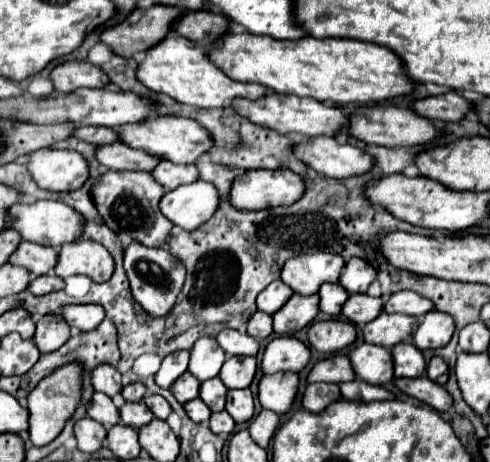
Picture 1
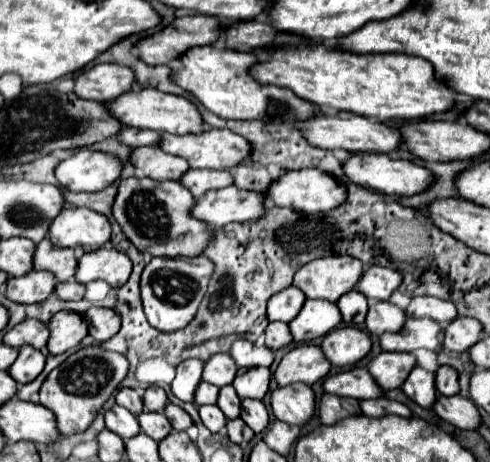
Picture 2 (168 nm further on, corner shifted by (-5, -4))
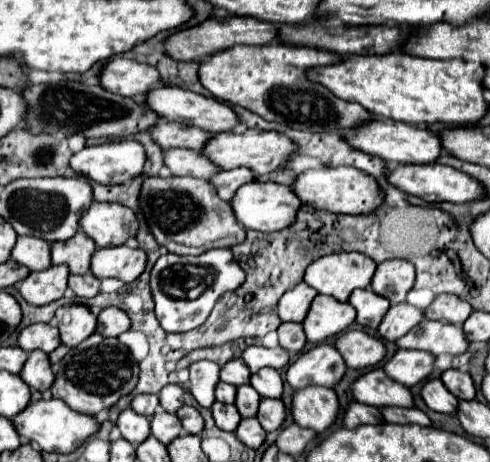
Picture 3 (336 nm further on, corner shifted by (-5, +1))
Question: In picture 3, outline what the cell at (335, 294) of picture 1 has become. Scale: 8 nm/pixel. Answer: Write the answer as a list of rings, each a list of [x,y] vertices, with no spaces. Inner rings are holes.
[[[355,289],[349,303],[357,309],[357,323],[369,329],[377,329],[379,321],[387,315],[391,303],[385,297],[379,297],[371,289]]]

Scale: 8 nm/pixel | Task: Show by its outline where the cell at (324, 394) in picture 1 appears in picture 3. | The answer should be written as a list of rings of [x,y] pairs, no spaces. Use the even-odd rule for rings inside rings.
[[[355,401],[349,405],[343,421],[345,421],[347,429],[355,429],[359,425],[379,425],[379,423],[383,423],[383,415],[379,409],[373,409],[369,405]]]

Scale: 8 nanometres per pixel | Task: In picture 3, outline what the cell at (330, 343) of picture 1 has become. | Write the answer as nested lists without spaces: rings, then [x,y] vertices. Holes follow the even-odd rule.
[[[363,331],[343,333],[337,339],[335,347],[343,355],[347,367],[351,367],[351,369],[375,367],[387,355],[387,349],[385,349],[383,341],[371,337],[371,335],[363,333]]]

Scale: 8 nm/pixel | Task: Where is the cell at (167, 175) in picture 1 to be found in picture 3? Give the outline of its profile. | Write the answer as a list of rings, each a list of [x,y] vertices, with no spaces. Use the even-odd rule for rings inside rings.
[[[237,167],[237,169],[231,169],[231,171],[221,171],[217,173],[211,183],[217,187],[217,193],[221,199],[225,201],[231,201],[235,189],[239,189],[239,185],[245,185],[249,181],[255,179],[255,173],[247,167]]]

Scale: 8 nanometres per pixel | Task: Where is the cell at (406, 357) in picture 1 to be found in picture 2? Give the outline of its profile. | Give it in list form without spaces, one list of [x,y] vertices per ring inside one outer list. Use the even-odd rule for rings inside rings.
[[[415,366],[415,370],[411,370],[411,374],[407,376],[407,380],[403,382],[401,388],[413,402],[417,402],[423,408],[429,408],[435,402],[433,376],[435,376],[435,372]]]

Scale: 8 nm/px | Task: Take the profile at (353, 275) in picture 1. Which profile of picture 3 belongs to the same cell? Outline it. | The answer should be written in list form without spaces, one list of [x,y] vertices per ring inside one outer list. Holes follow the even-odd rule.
[[[399,259],[383,261],[381,265],[377,265],[377,271],[371,281],[371,289],[377,295],[389,299],[391,305],[403,303],[407,293],[413,289],[413,285],[415,285],[413,265]]]

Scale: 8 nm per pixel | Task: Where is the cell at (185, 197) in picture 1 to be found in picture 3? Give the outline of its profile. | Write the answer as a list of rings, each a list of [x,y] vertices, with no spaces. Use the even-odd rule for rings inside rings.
[[[253,181],[253,183],[243,185],[235,193],[231,207],[235,211],[235,217],[239,219],[239,223],[245,229],[255,229],[255,231],[261,231],[261,233],[275,233],[275,231],[287,229],[295,223],[297,211],[301,209],[301,201],[295,195],[293,187],[289,187],[289,185],[279,185],[279,183],[269,183],[269,181],[267,183]]]

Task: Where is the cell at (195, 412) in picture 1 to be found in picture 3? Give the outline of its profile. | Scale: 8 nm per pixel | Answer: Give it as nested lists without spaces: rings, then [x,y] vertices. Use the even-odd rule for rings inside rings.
[[[217,401],[211,407],[211,411],[213,411],[213,419],[215,419],[219,429],[223,429],[223,431],[235,431],[237,429],[237,425],[241,421],[241,415],[235,409],[235,405],[223,405],[223,403]]]

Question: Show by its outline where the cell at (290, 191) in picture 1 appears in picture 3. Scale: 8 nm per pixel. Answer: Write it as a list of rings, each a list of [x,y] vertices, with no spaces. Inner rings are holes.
[[[327,167],[327,169],[303,171],[297,177],[293,189],[299,195],[299,199],[313,209],[323,209],[323,211],[331,211],[331,213],[349,213],[349,215],[373,213],[385,199],[385,193],[377,185],[375,177],[363,173],[355,167],[335,167],[335,169]]]

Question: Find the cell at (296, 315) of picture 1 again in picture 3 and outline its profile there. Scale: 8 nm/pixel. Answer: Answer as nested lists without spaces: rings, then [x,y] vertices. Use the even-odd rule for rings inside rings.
[[[317,295],[303,321],[307,341],[317,345],[329,337],[343,333],[355,321],[351,303],[341,303],[329,295]]]

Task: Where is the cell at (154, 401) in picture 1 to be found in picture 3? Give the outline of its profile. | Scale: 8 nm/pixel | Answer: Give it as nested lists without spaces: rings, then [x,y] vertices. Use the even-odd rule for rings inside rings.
[[[191,405],[181,407],[181,409],[177,411],[177,417],[181,419],[183,429],[189,431],[189,433],[193,433],[193,435],[199,435],[199,433],[203,431],[203,427],[205,427],[205,421],[203,421],[201,413],[199,413],[195,407],[191,407]]]

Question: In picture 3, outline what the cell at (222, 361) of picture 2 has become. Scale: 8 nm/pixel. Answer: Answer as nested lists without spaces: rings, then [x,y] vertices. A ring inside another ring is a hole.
[[[233,359],[227,365],[221,367],[221,381],[231,383],[231,385],[249,385],[249,377],[251,371],[247,369],[247,365],[241,359]]]

